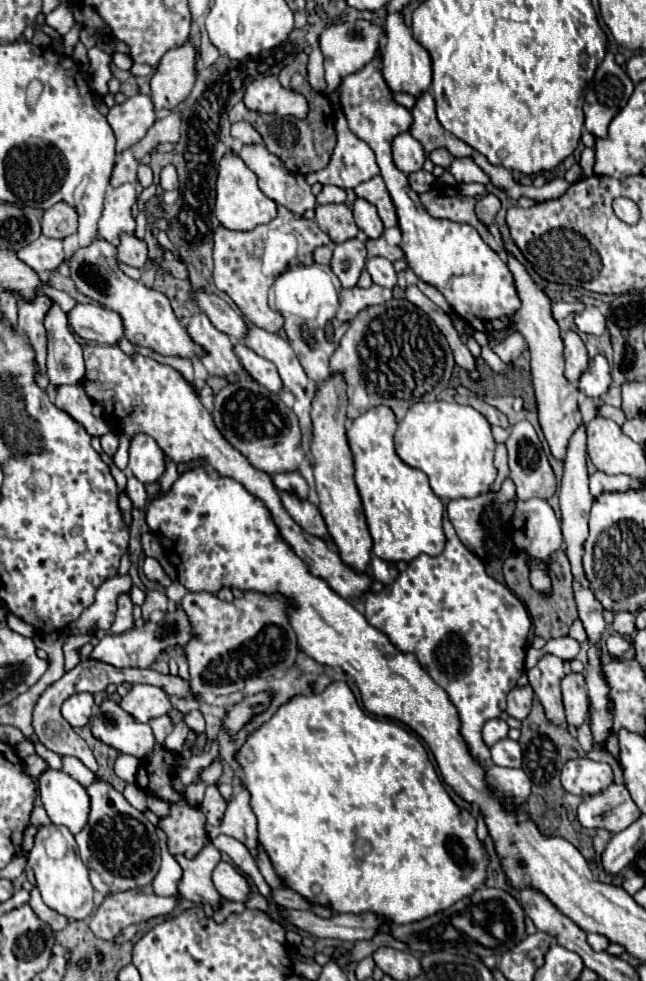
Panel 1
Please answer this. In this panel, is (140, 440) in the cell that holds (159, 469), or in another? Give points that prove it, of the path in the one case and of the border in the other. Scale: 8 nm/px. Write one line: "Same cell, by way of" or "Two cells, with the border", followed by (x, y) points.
Same cell, by way of (136, 443)

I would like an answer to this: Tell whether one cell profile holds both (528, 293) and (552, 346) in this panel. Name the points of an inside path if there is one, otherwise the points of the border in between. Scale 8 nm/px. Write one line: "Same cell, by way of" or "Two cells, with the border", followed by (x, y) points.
Same cell, by way of (549, 343)

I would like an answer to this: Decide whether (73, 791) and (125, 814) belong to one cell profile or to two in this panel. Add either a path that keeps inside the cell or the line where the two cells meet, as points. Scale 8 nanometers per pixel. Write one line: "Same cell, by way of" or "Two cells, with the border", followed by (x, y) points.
Two cells, with the border (74, 836), (77, 835), (77, 833), (80, 833), (85, 828), (85, 825), (89, 820), (91, 800), (86, 788)

